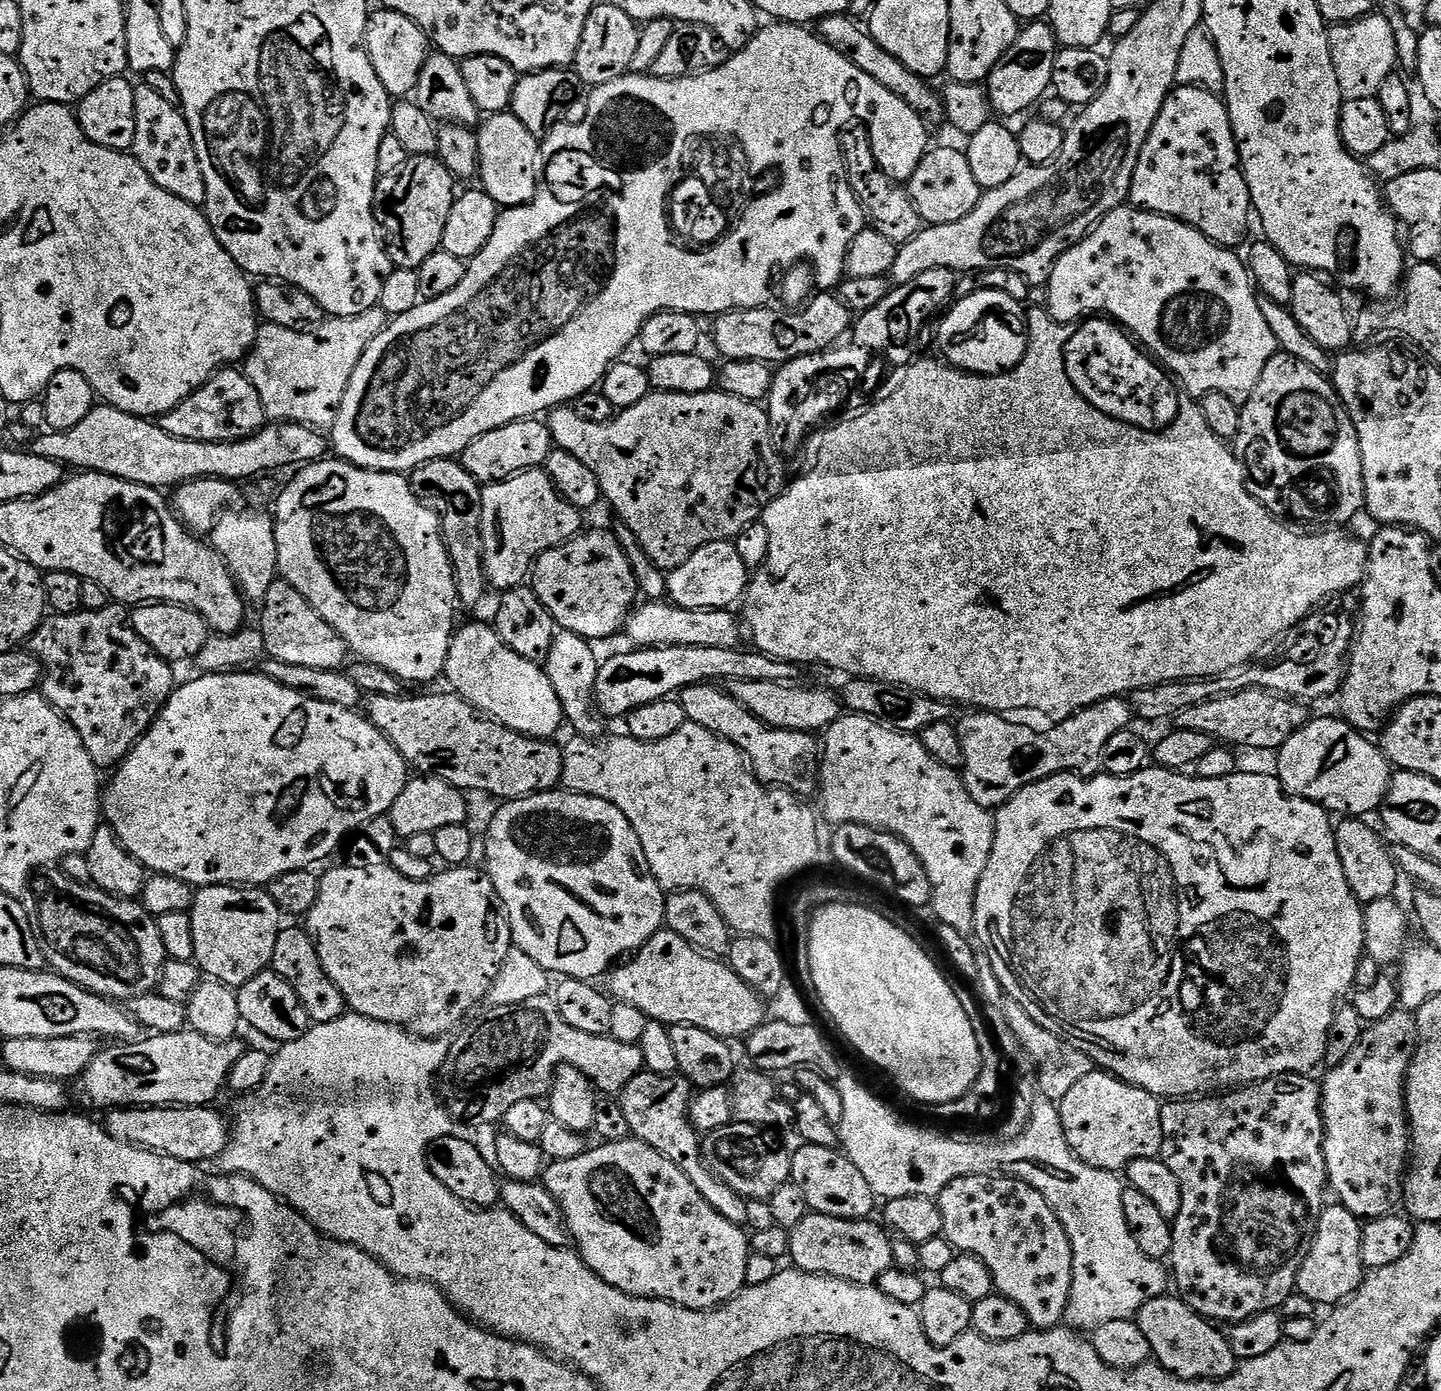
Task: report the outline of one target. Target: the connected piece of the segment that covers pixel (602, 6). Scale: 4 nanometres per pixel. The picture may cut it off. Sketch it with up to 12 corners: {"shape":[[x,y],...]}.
{"shape":[[596,3],[582,26],[574,71],[581,85],[629,75],[637,21]]}

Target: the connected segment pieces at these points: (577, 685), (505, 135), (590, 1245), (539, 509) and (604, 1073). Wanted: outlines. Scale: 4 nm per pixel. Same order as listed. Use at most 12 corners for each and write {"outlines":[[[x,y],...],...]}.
{"outlines":[[[557,631],[542,667],[577,736],[605,735],[596,707],[601,661]],[[511,111],[475,129],[478,180],[501,208],[534,198],[542,144]],[[629,1138],[542,1183],[598,1278],[699,1312],[750,1236]],[[543,470],[481,487],[484,575],[521,587],[582,531]],[[551,995],[487,1010],[449,1043],[453,1121],[503,1121],[561,1066],[604,1094],[639,1044],[574,1030]]]}

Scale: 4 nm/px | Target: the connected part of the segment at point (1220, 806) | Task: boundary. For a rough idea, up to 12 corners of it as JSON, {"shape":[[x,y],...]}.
{"shape":[[1275,775],[995,809],[974,936],[1157,1098],[1321,1067],[1364,960]]}

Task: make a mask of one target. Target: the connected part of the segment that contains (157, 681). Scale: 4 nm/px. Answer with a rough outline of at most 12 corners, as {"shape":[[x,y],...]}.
{"shape":[[116,602],[49,615],[30,651],[100,770],[178,684]]}

